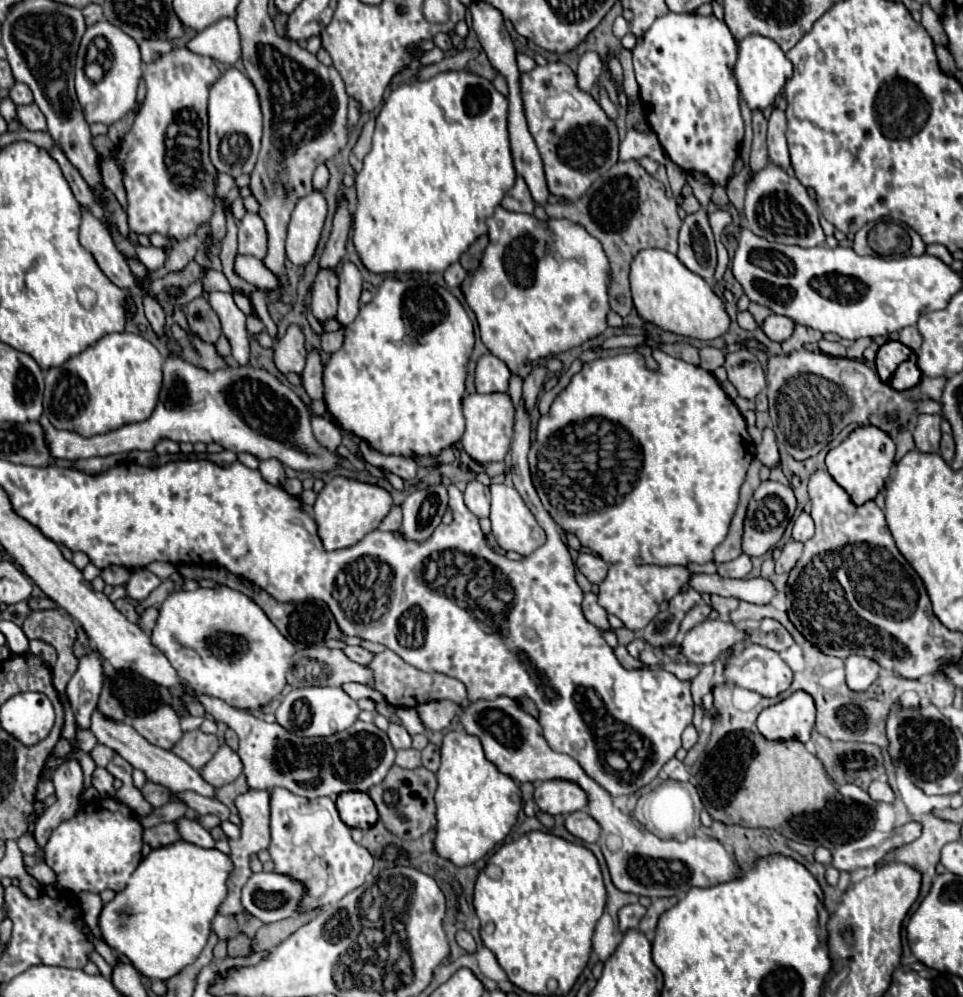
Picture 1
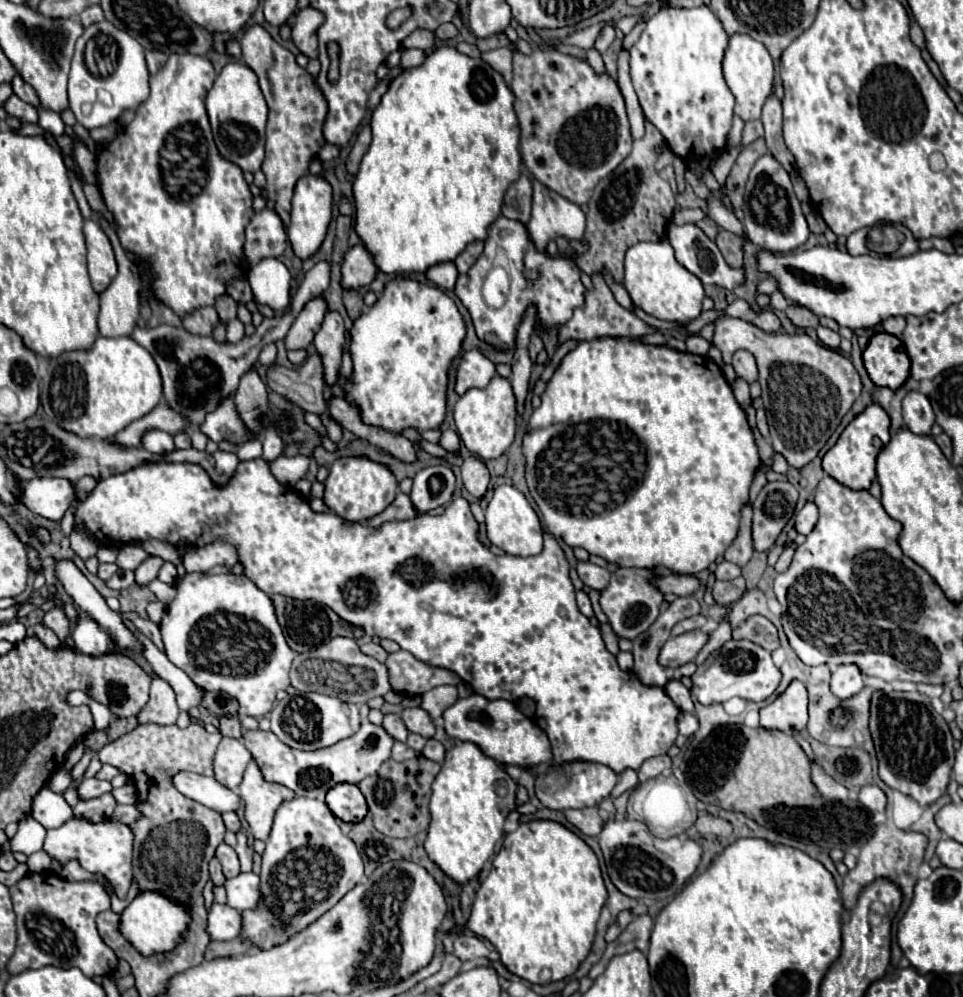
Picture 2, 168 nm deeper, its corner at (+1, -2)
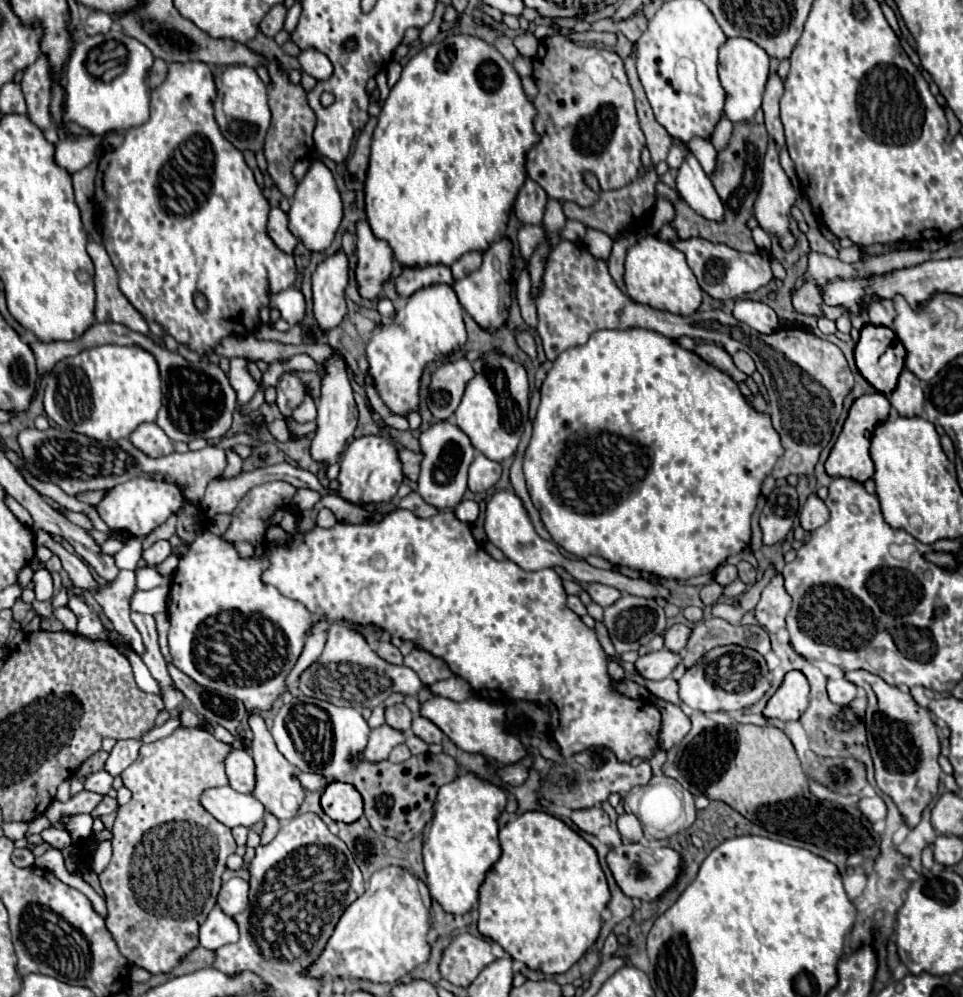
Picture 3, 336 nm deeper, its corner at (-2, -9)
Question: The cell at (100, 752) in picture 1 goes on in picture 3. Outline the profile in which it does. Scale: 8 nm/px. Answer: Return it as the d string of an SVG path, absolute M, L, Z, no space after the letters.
M176 728L170 736L144 744L140 756L120 774L124 786L132 792L128 804L120 806L112 828L112 860L98 876L106 894L106 928L118 950L130 964L138 964L150 974L166 974L188 956L198 942L198 928L216 904L222 886L226 858L236 850L236 842L228 826L218 822L200 804L200 794L212 786L226 786L224 758L230 746L218 742L204 728Z

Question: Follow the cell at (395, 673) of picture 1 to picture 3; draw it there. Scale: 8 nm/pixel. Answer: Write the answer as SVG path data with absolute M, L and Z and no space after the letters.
M412 650L408 656L404 656L404 666L412 668L424 686L430 686L438 680L448 680L452 676L444 660L434 658L424 650Z

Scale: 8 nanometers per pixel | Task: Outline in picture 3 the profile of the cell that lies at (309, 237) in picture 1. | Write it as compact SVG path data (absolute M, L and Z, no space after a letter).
M316 160L312 162L308 174L300 180L296 188L296 194L288 212L288 228L310 252L324 252L330 246L340 226L340 220L342 220L342 200L336 190L336 182L332 178L332 172L320 160Z

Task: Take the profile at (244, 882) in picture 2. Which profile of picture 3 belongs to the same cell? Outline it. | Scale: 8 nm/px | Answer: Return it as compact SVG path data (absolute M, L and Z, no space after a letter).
M232 878L222 884L222 890L218 894L218 906L230 914L236 916L248 908L248 882L242 878Z

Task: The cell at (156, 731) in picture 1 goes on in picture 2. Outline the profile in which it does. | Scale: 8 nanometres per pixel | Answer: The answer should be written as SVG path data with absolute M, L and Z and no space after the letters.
M153 677L151 681L151 699L139 713L139 723L159 723L159 725L171 725L177 721L179 709L175 703L173 689L165 679Z

